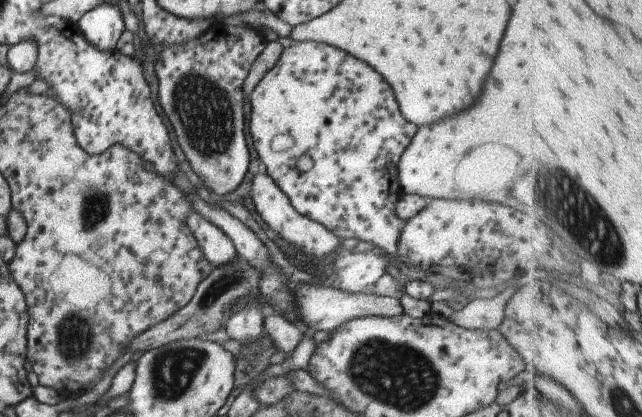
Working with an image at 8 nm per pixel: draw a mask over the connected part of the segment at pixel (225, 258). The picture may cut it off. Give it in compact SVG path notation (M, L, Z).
M197 211L189 213L186 225L195 237L203 258L213 268L228 265L237 258L237 251L228 236Z

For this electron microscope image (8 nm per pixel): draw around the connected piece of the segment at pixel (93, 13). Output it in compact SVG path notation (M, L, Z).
M107 1L87 11L76 25L88 43L100 51L115 49L125 32L124 16L119 4Z

